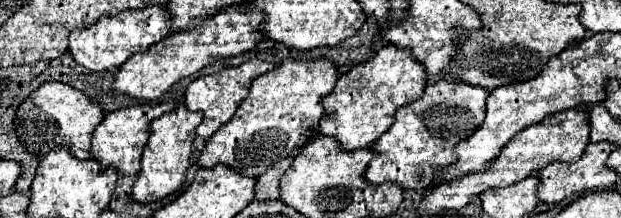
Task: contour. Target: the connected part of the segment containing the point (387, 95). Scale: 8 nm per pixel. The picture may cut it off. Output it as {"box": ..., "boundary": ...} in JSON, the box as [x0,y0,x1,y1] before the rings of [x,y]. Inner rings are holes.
{"box":[319,44,427,150],"boundary":[[[393,44],[383,46],[371,60],[357,64],[343,74],[335,88],[323,98],[323,116],[319,122],[321,134],[339,140],[343,150],[357,150],[373,146],[383,132],[395,122],[397,108],[411,104],[423,96],[427,86],[425,68],[411,58],[411,50]]]}

